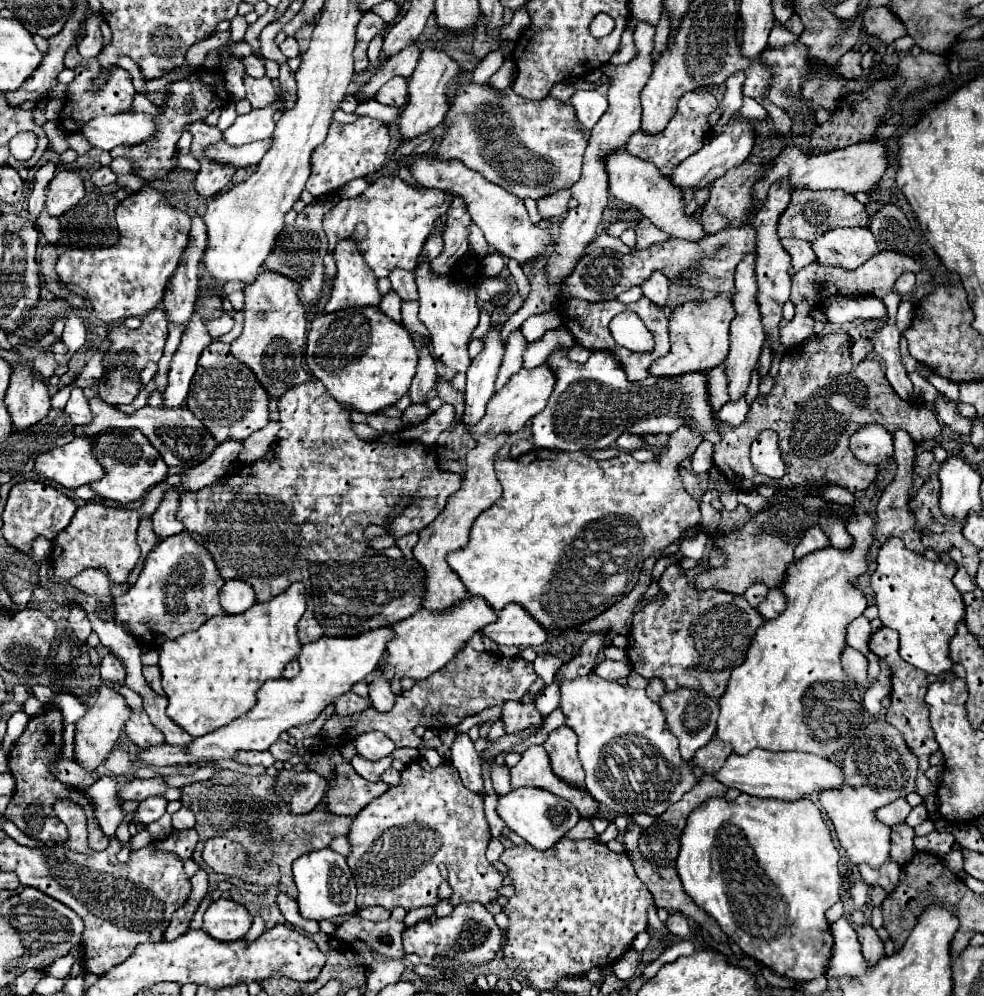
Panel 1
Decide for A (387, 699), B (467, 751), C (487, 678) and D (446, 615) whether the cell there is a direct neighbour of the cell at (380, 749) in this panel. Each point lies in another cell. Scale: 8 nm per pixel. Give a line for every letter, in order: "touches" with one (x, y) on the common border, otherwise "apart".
A: apart
B: apart
C: touches (380, 732)
D: apart

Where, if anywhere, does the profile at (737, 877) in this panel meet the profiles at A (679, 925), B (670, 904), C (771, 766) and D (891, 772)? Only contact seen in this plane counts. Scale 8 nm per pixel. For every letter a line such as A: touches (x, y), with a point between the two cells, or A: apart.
A: apart
B: touches (698, 905)
C: touches (773, 798)
D: touches (826, 818)

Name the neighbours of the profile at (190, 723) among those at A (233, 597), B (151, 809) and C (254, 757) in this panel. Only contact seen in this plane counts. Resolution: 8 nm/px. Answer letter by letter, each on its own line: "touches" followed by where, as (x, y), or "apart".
A: touches (240, 612)
B: apart
C: apart

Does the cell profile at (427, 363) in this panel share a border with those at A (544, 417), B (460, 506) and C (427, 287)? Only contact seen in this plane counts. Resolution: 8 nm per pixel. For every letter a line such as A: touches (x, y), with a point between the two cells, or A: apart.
A: apart
B: apart
C: touches (433, 354)

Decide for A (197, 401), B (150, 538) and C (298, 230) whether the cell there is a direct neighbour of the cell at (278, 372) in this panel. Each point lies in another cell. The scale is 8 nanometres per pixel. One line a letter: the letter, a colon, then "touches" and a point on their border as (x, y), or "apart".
A: touches (250, 369)
B: apart
C: touches (290, 278)

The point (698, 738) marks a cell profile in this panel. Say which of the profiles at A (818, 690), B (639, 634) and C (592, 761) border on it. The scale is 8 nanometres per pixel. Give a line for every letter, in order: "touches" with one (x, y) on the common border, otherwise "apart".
A: touches (717, 718)
B: touches (694, 690)
C: touches (672, 734)

